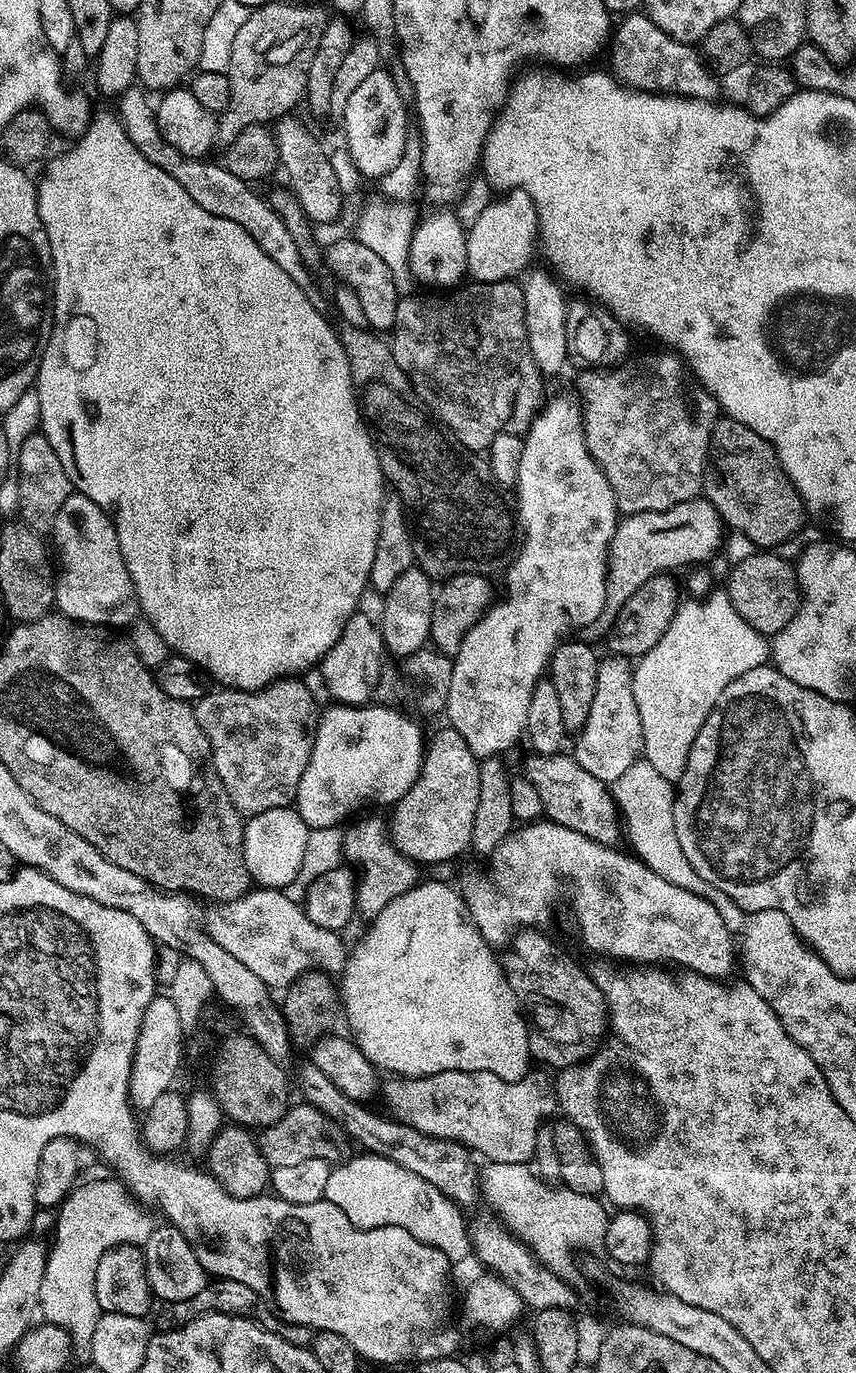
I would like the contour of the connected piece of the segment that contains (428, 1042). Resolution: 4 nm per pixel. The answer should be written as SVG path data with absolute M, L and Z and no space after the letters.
M428 878L423 882L417 883L415 888L410 889L406 894L402 894L398 898L394 898L387 904L383 910L381 910L376 917L371 921L372 924L368 928L368 933L360 940L360 945L356 949L351 949L350 955L348 957L348 963L344 965L344 970L342 973L342 979L344 979L344 984L342 980L342 1012L343 1015L348 1015L348 1024L352 1027L351 1035L354 1037L355 1044L357 1047L364 1052L366 1058L369 1062L377 1069L383 1070L383 1068L389 1068L392 1074L397 1077L424 1077L433 1076L439 1072L445 1072L446 1070L466 1070L467 1072L473 1072L474 1070L490 1070L491 1072L496 1072L504 1080L521 1080L521 1073L525 1073L525 1059L530 1058L530 1052L525 1048L525 1037L530 1032L530 1024L526 1019L525 1013L522 1011L522 1005L520 1003L520 998L518 993L512 989L512 985L509 984L507 975L502 967L501 961L498 959L496 961L496 956L494 953L493 945L488 944L484 940L484 936L476 929L476 921L474 919L473 913L469 908L460 908L460 912L452 912L452 920L448 920L448 912L436 912L436 885L440 882L436 878Z

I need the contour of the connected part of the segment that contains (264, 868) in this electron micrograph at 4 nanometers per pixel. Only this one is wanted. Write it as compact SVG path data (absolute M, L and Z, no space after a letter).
M291 807L253 813L243 832L243 856L249 877L261 887L286 888L303 869L307 848L308 824Z

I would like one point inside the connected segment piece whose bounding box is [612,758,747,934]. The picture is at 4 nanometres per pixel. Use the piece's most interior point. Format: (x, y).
(645, 800)

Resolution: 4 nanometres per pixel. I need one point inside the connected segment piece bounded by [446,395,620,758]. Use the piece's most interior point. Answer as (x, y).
(569, 509)

